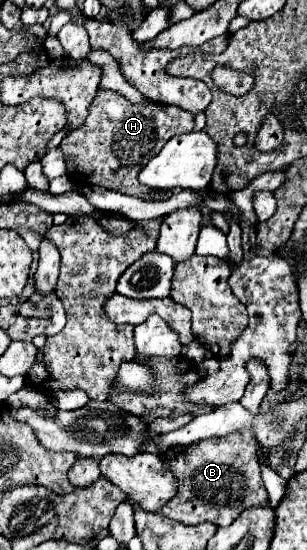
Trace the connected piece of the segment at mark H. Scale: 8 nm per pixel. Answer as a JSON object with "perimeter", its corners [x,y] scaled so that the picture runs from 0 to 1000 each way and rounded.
{"perimeter":[[[322,164],[303,189],[290,193],[290,211],[277,215],[277,222],[257,233],[244,233],[238,240],[225,240],[225,247],[212,247],[199,258],[199,273],[218,284],[225,327],[244,338],[329,338],[349,345],[375,345],[394,353],[420,353],[420,356],[485,364],[479,353],[498,342],[466,338],[446,327],[459,305],[498,284],[511,284],[511,276],[524,276],[524,269],[544,262],[544,255],[557,255],[577,244],[609,244],[622,236],[629,236],[629,207],[616,207],[577,193],[531,193],[531,189],[498,189],[498,185],[433,189],[407,175],[394,175],[388,167]]]}

